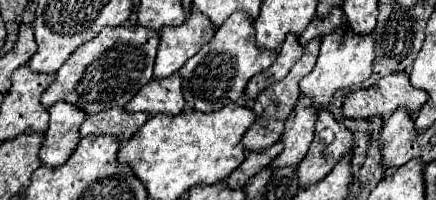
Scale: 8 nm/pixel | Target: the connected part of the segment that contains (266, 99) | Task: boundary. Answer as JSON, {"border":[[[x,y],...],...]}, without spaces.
{"border":[[[314,37],[314,39],[304,47],[302,57],[298,59],[298,63],[294,63],[294,67],[290,69],[290,73],[288,73],[282,81],[268,85],[268,87],[256,97],[252,111],[258,115],[258,121],[248,129],[248,133],[246,133],[244,139],[242,139],[242,143],[244,143],[244,147],[246,147],[248,151],[262,151],[262,149],[270,147],[272,143],[280,141],[280,137],[282,137],[282,133],[284,133],[284,121],[286,121],[286,117],[290,115],[290,111],[294,109],[294,105],[296,105],[296,101],[298,101],[298,97],[300,97],[300,87],[298,87],[298,83],[300,83],[300,79],[302,79],[304,75],[308,75],[308,73],[312,71],[314,63],[316,63],[316,57],[318,57],[318,51],[320,51],[320,37]]]}

